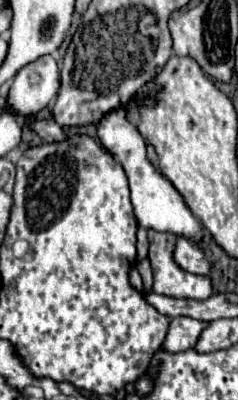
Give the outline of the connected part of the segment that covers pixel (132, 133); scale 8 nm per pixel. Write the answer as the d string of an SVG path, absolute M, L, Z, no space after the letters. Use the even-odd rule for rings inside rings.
M116 109L104 115L104 119L98 123L98 137L102 145L120 161L120 165L126 171L138 225L146 229L156 229L156 231L168 231L178 237L188 237L192 241L200 241L202 227L198 225L198 221L194 219L194 215L190 213L190 209L186 207L184 199L174 189L174 185L168 179L164 179L164 175L158 169L154 169L154 165L146 159L146 143L138 133L136 125L132 125L126 119L126 109Z

